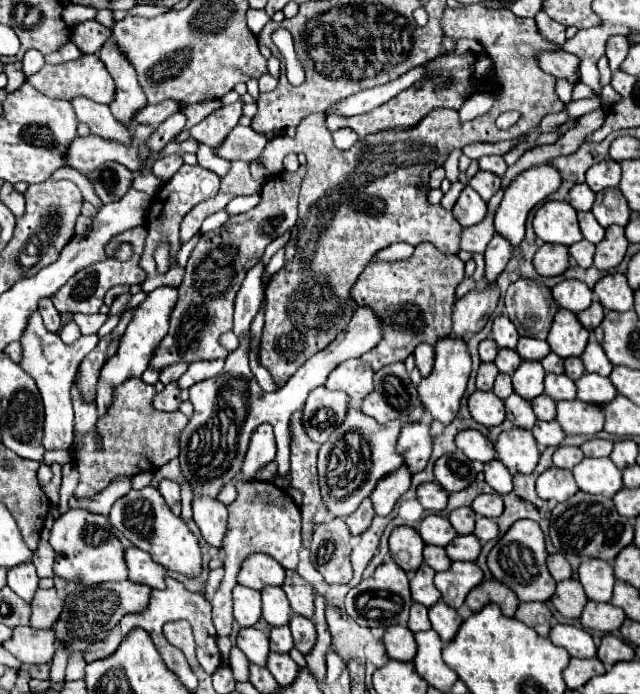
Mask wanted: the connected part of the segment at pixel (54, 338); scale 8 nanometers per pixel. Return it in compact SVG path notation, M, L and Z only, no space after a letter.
M36 310L29 318L27 327L20 339L23 349L21 367L35 379L43 405L45 405L45 423L43 423L43 447L51 449L69 449L73 433L73 405L69 389L75 381L75 373L83 357L99 343L97 335L79 337L75 343L65 345L58 333L47 331L42 318Z

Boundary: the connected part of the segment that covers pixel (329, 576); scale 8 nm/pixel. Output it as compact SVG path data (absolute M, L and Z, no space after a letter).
M343 519L317 525L311 535L311 563L327 583L349 583L353 567L349 561L351 533Z

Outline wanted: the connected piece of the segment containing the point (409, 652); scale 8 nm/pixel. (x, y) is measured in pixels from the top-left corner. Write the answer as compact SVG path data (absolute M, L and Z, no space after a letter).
M389 625L383 637L387 655L397 661L411 661L417 653L413 633L403 625Z

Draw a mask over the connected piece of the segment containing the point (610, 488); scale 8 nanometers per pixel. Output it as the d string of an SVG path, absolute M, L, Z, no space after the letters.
M609 457L583 459L571 471L581 491L613 497L619 489L623 489L623 473L615 467L615 463Z

